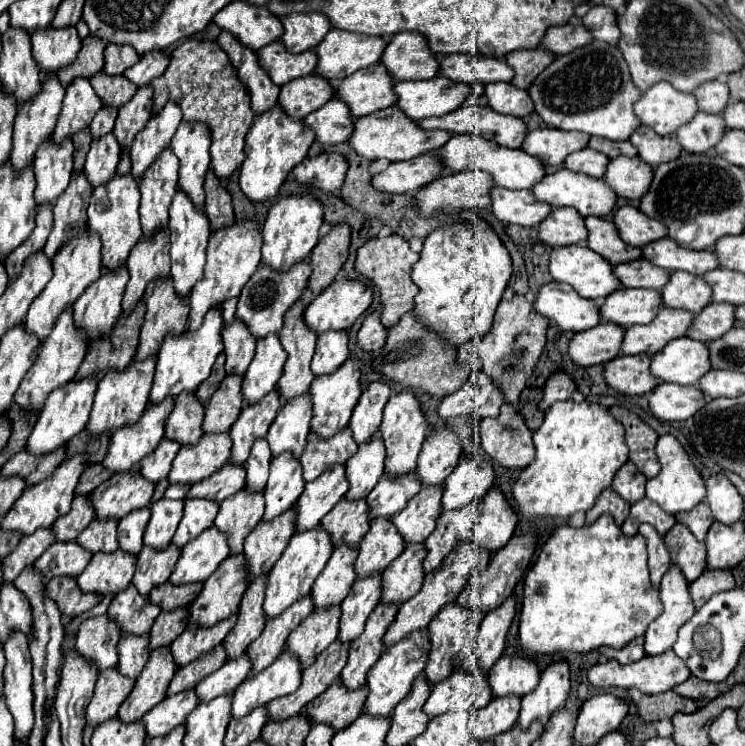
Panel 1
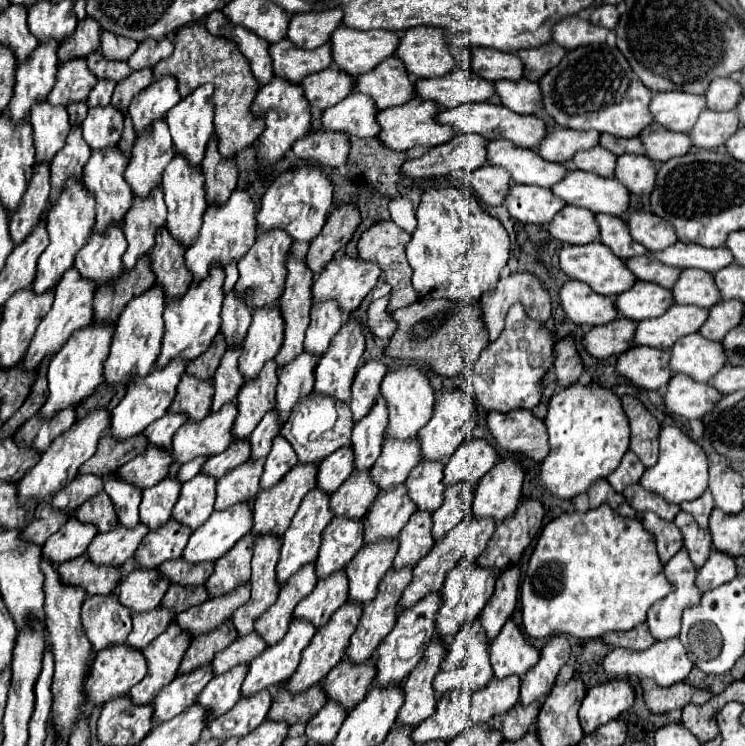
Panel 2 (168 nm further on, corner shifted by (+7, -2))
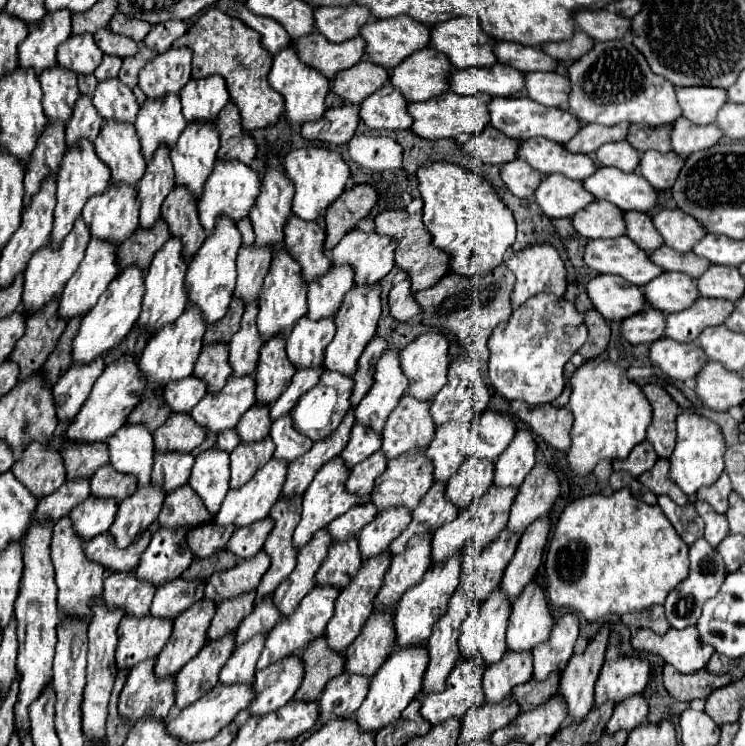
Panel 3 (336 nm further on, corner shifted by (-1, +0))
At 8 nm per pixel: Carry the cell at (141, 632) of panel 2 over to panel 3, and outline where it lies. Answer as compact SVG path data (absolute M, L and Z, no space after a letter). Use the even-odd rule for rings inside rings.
M182 577L166 581L156 589L150 613L154 617L178 617L184 609L204 597L204 581L186 581Z

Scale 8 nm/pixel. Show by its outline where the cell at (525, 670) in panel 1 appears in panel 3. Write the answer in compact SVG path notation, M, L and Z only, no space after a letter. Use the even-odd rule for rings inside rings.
M534 579L512 603L512 615L506 633L508 649L512 651L534 649L550 635L552 625L554 619L548 609L544 587Z

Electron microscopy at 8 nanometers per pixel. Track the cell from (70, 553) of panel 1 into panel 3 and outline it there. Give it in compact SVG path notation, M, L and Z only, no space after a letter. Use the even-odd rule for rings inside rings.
M88 497L86 501L82 501L82 505L76 505L70 511L70 517L74 521L76 533L84 541L88 541L88 539L104 533L106 529L110 529L110 525L114 523L116 511L118 511L118 503L114 499Z

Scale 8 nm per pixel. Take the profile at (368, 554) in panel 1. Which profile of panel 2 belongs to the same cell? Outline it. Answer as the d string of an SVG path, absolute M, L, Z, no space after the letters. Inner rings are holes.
M400 485L390 491L380 491L364 523L364 543L374 543L382 539L396 539L404 523L414 513L414 503L406 495L406 487Z

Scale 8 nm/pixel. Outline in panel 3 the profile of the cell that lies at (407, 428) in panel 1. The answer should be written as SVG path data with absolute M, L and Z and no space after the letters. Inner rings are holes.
M428 331L402 349L402 371L408 377L408 393L416 399L432 399L446 385L448 339Z

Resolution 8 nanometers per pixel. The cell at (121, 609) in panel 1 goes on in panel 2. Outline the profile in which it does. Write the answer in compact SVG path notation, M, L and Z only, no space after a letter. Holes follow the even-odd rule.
M134 569L120 585L118 599L124 607L134 613L152 611L160 605L164 593L168 589L166 579L158 575L158 571L142 571Z

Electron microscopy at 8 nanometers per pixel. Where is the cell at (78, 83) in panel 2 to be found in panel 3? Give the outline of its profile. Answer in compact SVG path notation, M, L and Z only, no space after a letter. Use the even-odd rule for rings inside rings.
M90 33L70 35L58 47L58 63L78 75L90 75L102 61L102 51Z

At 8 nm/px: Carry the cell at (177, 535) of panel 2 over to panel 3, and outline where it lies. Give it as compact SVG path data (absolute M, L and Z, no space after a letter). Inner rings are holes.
M186 483L184 489L174 489L168 493L160 511L160 527L198 527L204 521L210 521L210 513L206 513L206 505L198 501L198 495Z

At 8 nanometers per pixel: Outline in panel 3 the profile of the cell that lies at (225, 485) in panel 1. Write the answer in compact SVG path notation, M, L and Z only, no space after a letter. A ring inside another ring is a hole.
M252 405L238 423L238 433L242 441L262 441L270 433L270 409L258 409L258 405Z

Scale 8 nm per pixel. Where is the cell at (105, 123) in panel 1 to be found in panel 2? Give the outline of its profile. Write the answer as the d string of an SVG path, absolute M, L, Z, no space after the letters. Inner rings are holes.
M98 81L98 85L94 87L94 91L88 97L88 107L98 107L98 105L110 105L110 97L114 91L114 83L112 81Z

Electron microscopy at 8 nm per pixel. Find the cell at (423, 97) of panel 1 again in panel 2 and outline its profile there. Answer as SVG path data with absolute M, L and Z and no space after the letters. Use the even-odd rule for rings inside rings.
M460 69L444 77L418 79L416 95L422 99L432 99L442 109L452 109L464 103L486 101L494 95L494 87L490 81L472 75L470 69Z

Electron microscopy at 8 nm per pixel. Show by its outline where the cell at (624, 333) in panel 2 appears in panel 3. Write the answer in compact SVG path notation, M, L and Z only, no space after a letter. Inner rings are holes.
M644 309L628 319L622 321L622 335L632 343L646 343L650 345L656 339L664 337L666 327L666 315L658 313L658 309Z

